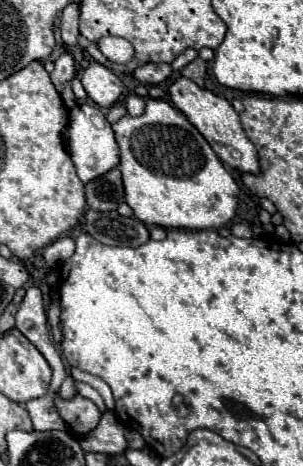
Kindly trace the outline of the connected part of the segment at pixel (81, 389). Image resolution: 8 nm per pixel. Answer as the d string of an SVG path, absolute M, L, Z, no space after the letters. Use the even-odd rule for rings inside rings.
M81 381L75 382L77 391L84 397L91 399L100 409L102 413L107 410L104 400L100 396L100 394L92 388L90 385L83 383Z

